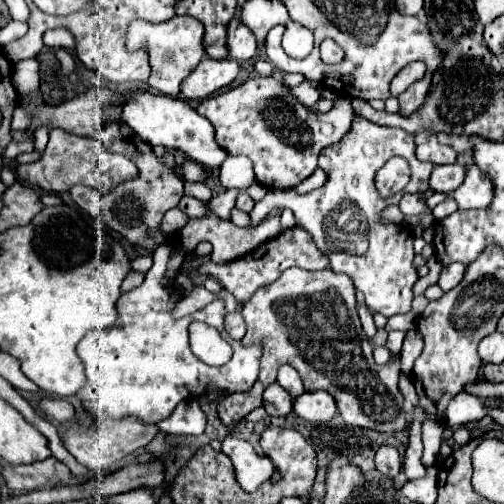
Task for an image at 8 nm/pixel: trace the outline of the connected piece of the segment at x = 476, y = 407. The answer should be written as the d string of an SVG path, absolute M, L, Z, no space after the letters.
M461 391L457 397L453 397L453 401L449 403L445 415L443 415L443 423L451 429L467 425L467 423L475 423L481 421L485 417L485 409L479 397L469 395L465 391Z

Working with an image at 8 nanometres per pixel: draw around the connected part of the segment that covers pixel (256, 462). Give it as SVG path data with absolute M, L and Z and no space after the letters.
M231 435L229 439L221 441L221 453L225 453L233 461L235 477L245 491L257 491L259 485L275 471L273 463L267 457L259 457L247 441L233 439Z

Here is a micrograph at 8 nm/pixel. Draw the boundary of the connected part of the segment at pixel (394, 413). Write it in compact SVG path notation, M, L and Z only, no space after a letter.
M287 269L273 285L259 289L251 297L241 315L247 333L241 341L263 343L261 373L251 391L233 393L219 401L219 417L225 425L243 419L249 411L263 405L263 391L277 377L281 365L291 365L303 379L307 391L323 389L333 395L337 409L347 425L397 433L409 427L399 391L399 361L377 365L371 355L371 343L361 329L357 317L357 301L353 281L347 275L337 275L331 269L303 271Z

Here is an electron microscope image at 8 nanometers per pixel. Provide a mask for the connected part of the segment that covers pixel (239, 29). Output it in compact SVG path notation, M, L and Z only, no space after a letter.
M237 19L227 25L227 49L229 57L237 61L247 61L257 51L257 41L253 41L253 33L249 33L249 29L245 29Z

